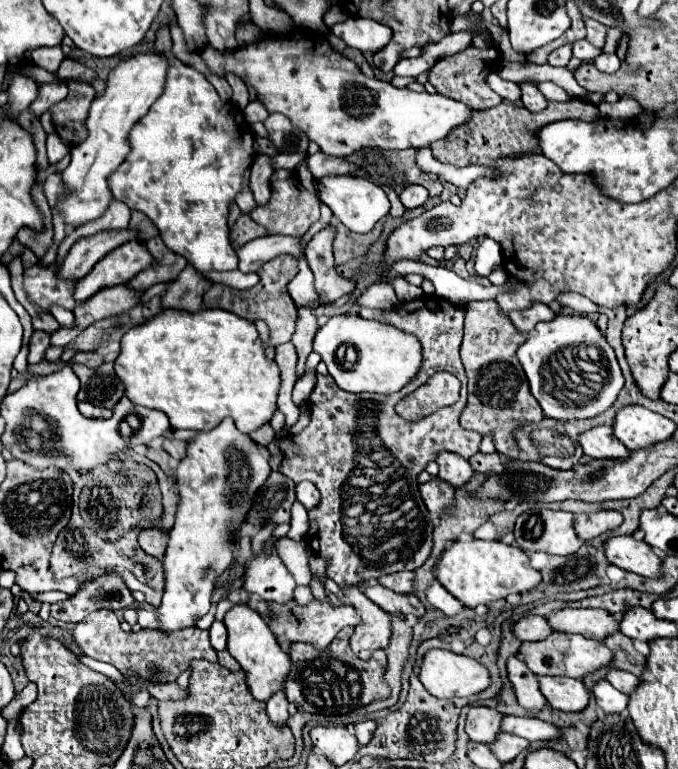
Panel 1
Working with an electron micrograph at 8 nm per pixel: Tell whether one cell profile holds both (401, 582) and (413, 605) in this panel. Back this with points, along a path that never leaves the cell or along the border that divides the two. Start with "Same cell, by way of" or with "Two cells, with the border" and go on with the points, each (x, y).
Two cells, with the border (377, 582), (381, 583), (383, 586), (386, 586), (387, 588), (389, 588), (389, 590), (392, 590), (393, 592), (399, 594), (414, 594)

